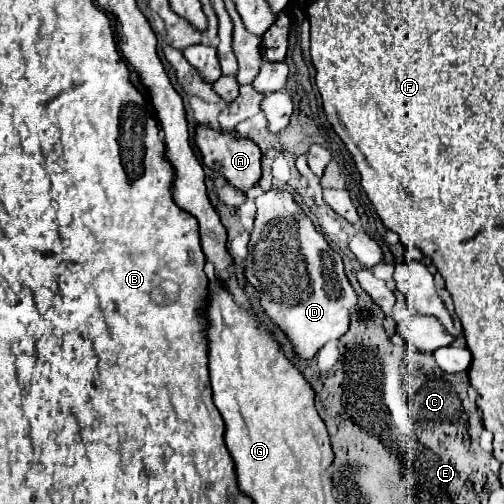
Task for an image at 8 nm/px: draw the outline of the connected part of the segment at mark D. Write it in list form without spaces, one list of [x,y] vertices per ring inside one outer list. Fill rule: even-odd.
[[[269,190],[261,194],[255,204],[257,218],[249,240],[245,278],[257,290],[261,290],[261,306],[265,314],[289,338],[297,358],[311,360],[327,342],[339,340],[349,330],[349,314],[357,304],[357,294],[343,272],[341,256],[325,242],[323,234],[317,232],[313,222],[305,216],[299,204],[295,204],[293,196],[287,190]]]

